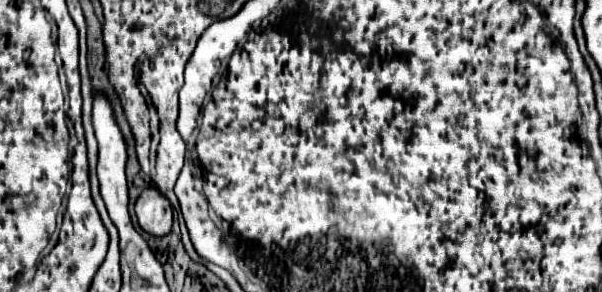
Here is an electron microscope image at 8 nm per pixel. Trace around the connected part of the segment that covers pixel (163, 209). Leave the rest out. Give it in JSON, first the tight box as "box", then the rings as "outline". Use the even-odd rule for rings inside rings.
{"box":[135,188,173,238],"outline":[[[157,188],[143,190],[143,194],[139,196],[139,200],[135,204],[135,214],[137,214],[139,226],[155,238],[167,236],[171,232],[171,222],[173,222],[171,212],[173,212],[173,208],[171,208],[169,200]]]}

